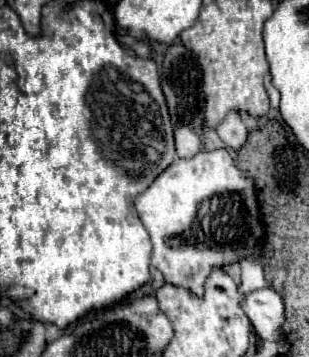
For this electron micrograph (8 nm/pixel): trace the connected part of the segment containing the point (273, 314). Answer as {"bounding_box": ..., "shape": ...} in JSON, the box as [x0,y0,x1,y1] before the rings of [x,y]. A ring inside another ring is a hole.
{"bounding_box":[243,289,285,341],"shape":[[[259,289],[243,295],[243,311],[249,317],[255,333],[267,341],[281,341],[283,339],[283,319],[285,319],[285,305],[281,295],[275,289]]]}

